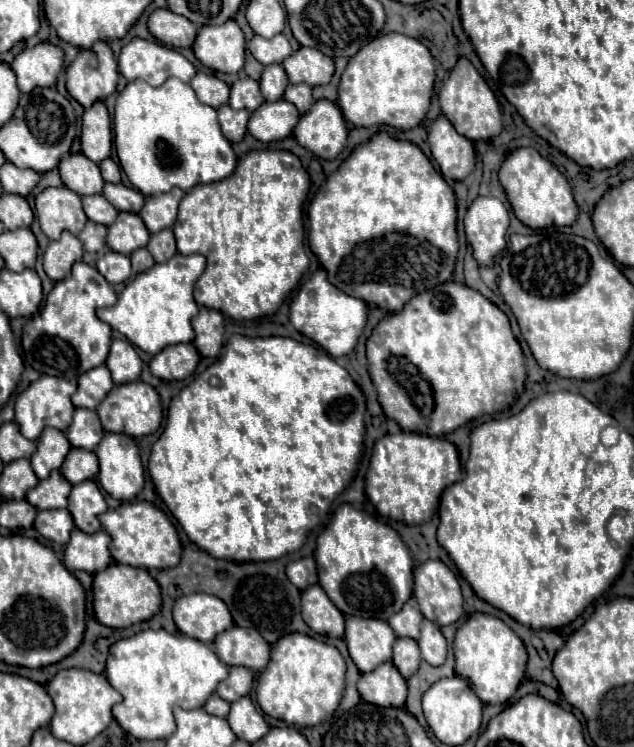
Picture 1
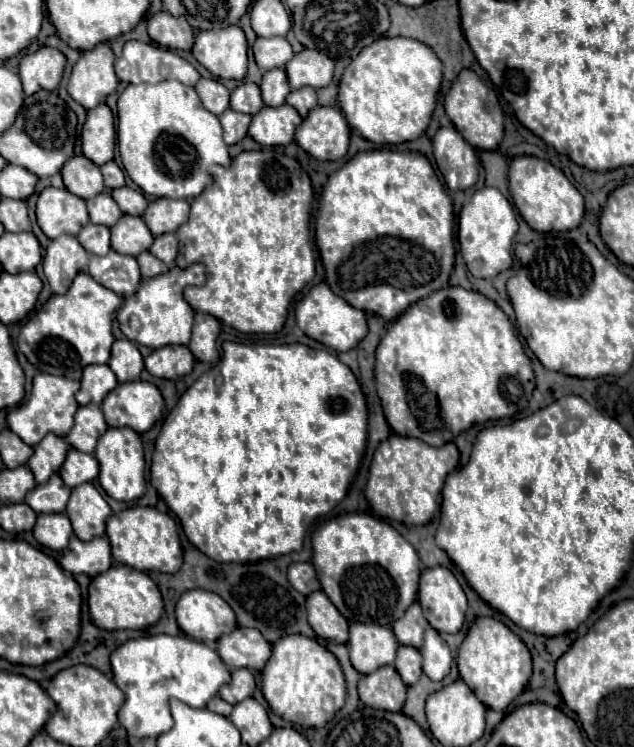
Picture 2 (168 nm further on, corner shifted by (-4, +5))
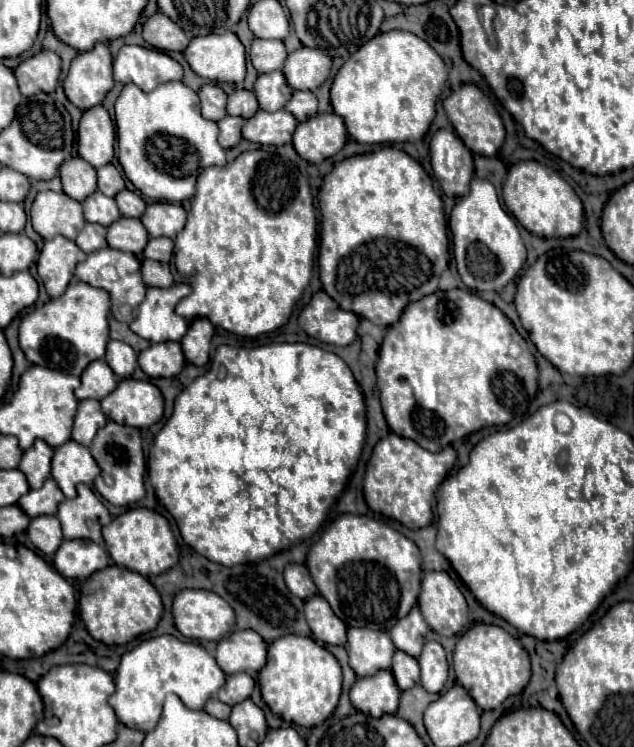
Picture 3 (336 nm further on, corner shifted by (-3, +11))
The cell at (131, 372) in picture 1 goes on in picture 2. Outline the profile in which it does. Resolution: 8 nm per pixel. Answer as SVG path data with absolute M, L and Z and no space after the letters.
M117 339L111 347L109 367L113 369L113 373L121 383L135 381L143 371L143 357L135 347L135 343L131 343L129 339Z

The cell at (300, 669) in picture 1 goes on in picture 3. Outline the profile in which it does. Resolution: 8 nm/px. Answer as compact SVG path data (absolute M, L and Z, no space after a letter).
M284 635L268 645L268 661L258 683L262 701L276 717L310 729L322 725L334 713L342 691L342 669L338 659L314 639Z

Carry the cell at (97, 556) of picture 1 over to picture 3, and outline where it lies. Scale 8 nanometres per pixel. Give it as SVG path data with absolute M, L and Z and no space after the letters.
M74 539L74 541L62 541L60 549L54 555L52 565L62 577L84 581L94 571L108 567L110 557L94 541Z

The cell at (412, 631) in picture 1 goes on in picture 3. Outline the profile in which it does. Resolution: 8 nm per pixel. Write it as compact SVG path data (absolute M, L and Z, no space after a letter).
M414 607L404 619L400 619L392 627L390 637L392 637L392 643L396 645L396 649L400 649L412 657L418 657L424 647L428 631L430 631L430 627L426 625L420 609Z

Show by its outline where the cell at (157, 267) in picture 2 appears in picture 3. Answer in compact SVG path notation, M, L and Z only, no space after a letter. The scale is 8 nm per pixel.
M144 259L144 261L142 261L142 277L144 277L144 283L146 283L148 287L166 289L168 285L174 283L168 265L158 263L158 261L150 261L150 259Z

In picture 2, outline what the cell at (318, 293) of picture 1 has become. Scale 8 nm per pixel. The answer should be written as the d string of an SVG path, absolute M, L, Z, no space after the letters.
M325 281L317 283L315 287L311 287L309 293L297 303L295 317L297 317L297 325L301 327L301 331L307 337L323 343L325 347L329 347L333 351L355 349L357 343L367 335L365 311L349 305L339 295L333 295L333 291L329 291L329 285Z

